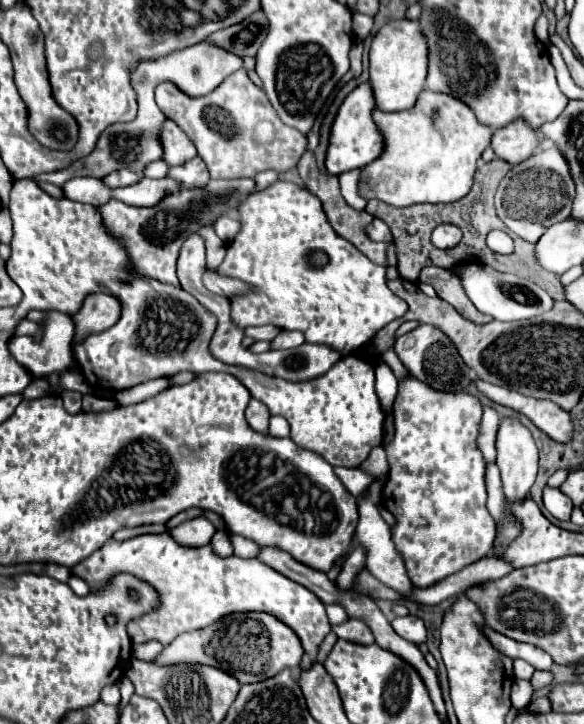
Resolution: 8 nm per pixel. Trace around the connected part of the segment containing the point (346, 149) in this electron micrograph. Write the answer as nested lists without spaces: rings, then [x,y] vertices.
[[[359,84],[343,102],[339,108],[339,114],[331,128],[331,140],[327,148],[327,170],[329,174],[341,174],[345,170],[363,168],[369,162],[377,160],[385,148],[381,130],[377,130],[377,124],[373,122],[373,110],[377,108],[373,98],[373,88],[369,84]]]

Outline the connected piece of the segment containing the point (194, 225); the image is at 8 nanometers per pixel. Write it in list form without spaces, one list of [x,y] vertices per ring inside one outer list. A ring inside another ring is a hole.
[[[237,178],[237,180],[209,180],[205,190],[181,190],[179,194],[169,194],[161,202],[149,208],[129,206],[119,200],[109,200],[99,206],[99,212],[105,220],[109,232],[123,240],[129,250],[129,258],[133,268],[141,276],[151,276],[161,282],[177,284],[177,258],[181,244],[185,238],[195,234],[203,226],[213,226],[219,216],[225,216],[233,210],[237,214],[237,206],[255,192],[253,178]],[[169,210],[169,212],[167,212]]]

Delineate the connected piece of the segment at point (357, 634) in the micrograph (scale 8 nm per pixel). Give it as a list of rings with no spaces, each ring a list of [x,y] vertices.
[[[349,618],[347,622],[343,622],[339,626],[333,626],[333,632],[339,638],[349,640],[349,642],[357,642],[357,644],[373,644],[375,642],[373,632],[369,630],[367,622],[359,620],[359,618]]]

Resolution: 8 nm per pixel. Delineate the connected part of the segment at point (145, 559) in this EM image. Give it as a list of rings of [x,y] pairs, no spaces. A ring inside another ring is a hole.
[[[169,532],[145,534],[125,542],[111,538],[81,564],[73,566],[71,574],[83,578],[89,592],[103,590],[117,574],[131,574],[147,582],[159,594],[159,606],[153,612],[133,618],[127,624],[127,634],[133,644],[157,640],[167,646],[179,634],[211,626],[221,616],[255,610],[269,612],[295,630],[305,648],[301,668],[309,668],[317,658],[319,644],[331,632],[325,604],[307,588],[291,582],[261,560],[243,560],[239,556],[221,558],[209,544],[201,548],[181,546]]]

